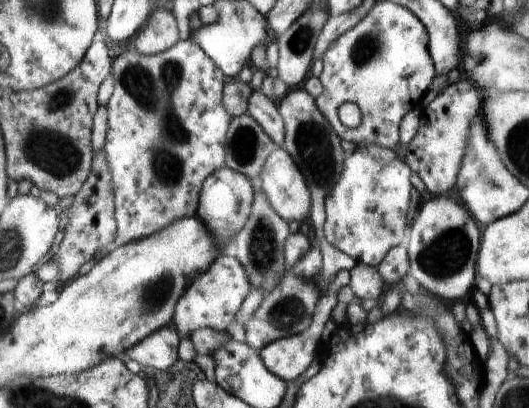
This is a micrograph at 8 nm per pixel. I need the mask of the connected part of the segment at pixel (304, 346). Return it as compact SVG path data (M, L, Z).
M350 268L340 270L340 272L334 276L334 280L330 282L330 286L324 290L322 300L318 302L318 310L316 310L316 316L314 316L314 322L312 322L310 330L306 330L304 334L298 334L298 336L282 338L282 340L278 340L278 342L272 342L272 344L266 346L264 350L260 350L260 352L262 352L262 358L264 358L264 362L266 362L266 366L270 368L270 372L274 372L276 376L280 376L284 382L292 384L298 376L302 376L302 374L312 366L314 358L318 358L318 356L316 356L318 344L324 342L324 340L328 340L328 336L330 336L330 320L332 320L334 310L336 310L336 306L338 306L338 294L340 294L342 288L346 288L346 286L350 286L350 284L352 284L352 272L350 272Z

